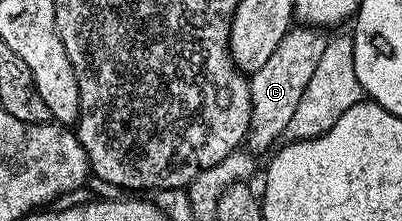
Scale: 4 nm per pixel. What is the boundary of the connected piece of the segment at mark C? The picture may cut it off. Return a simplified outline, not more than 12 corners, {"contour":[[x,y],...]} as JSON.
{"contour":[[291,27],[249,74],[249,144],[279,144],[327,34]]}

